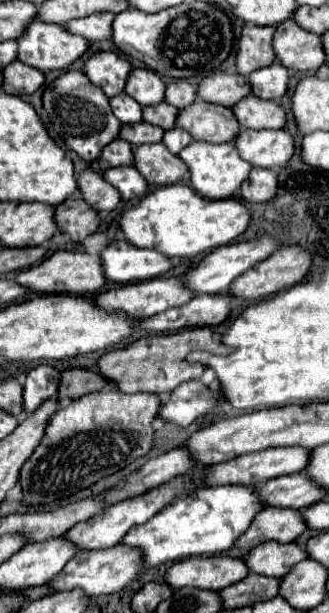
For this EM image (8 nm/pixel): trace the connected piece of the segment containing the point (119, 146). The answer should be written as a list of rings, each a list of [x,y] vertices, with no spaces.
[[[116,139],[112,141],[112,145],[104,147],[102,159],[110,165],[110,167],[120,167],[120,165],[132,165],[134,163],[134,153],[132,153],[132,145],[128,141]]]

